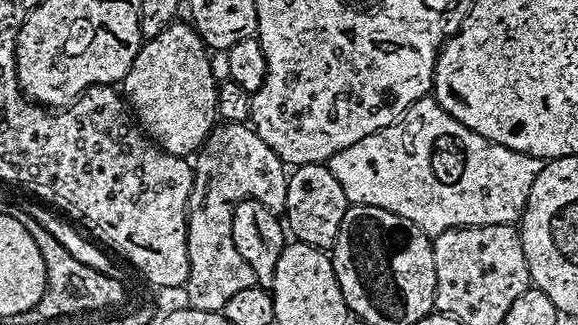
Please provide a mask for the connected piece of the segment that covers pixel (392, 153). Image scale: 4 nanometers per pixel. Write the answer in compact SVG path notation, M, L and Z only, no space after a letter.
M427 97L418 99L404 112L401 119L397 119L392 125L388 125L384 129L356 141L356 145L348 145L348 149L340 149L340 153L336 153L329 159L328 166L330 172L336 177L336 181L340 181L340 189L344 189L347 204L376 205L380 209L388 209L388 213L396 213L400 217L412 221L421 231L433 237L439 235L441 231L447 231L453 227L500 225L501 223L517 224L521 220L522 211L526 208L528 193L532 189L532 181L536 181L536 177L541 173L544 163L543 160L532 157L528 153L513 151L504 145L493 143L491 139L480 137L480 133L460 125L460 121L456 121L456 117L449 115L433 97Z

